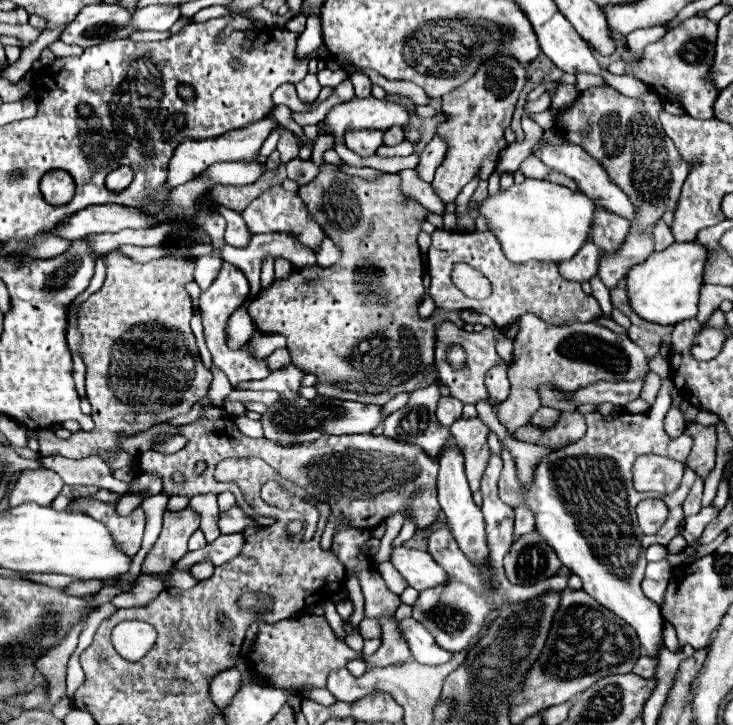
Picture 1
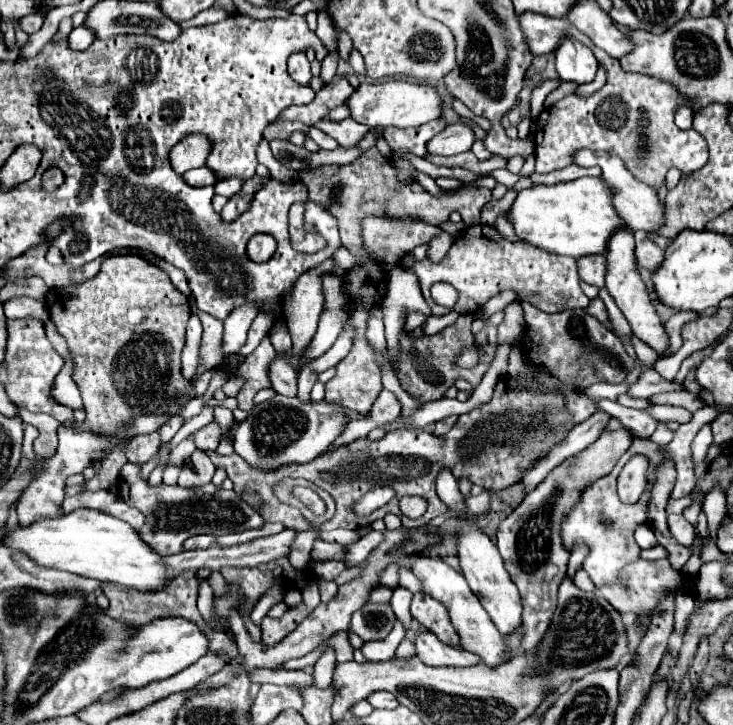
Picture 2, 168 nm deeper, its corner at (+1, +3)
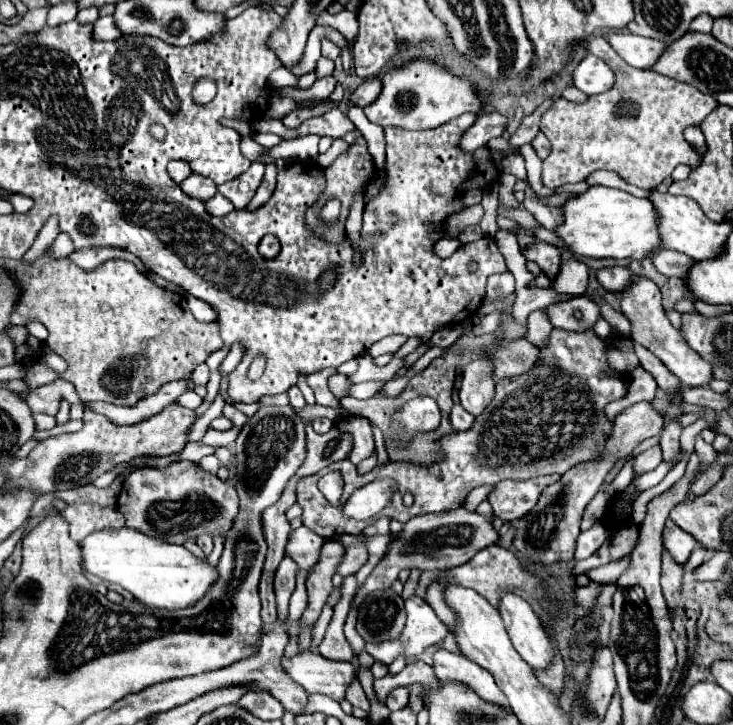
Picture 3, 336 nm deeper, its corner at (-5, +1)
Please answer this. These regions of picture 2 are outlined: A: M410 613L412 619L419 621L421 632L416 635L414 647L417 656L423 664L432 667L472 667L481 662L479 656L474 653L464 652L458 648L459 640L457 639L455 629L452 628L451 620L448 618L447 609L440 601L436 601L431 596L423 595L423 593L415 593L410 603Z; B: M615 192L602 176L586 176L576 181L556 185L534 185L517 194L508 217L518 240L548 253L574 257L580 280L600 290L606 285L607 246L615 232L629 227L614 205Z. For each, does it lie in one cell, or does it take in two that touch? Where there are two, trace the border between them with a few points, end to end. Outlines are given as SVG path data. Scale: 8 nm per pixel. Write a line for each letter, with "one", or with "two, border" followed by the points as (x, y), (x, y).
A: two, border (423, 630), (427, 629), (443, 642), (457, 646)
B: two, border (604, 254), (594, 253), (583, 255), (576, 259)

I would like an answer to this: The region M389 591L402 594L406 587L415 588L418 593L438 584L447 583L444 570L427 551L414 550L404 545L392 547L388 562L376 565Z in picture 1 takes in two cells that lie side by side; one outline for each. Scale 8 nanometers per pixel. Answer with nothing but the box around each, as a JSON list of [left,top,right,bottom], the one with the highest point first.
[[389,545,447,593],[376,562,409,595]]

